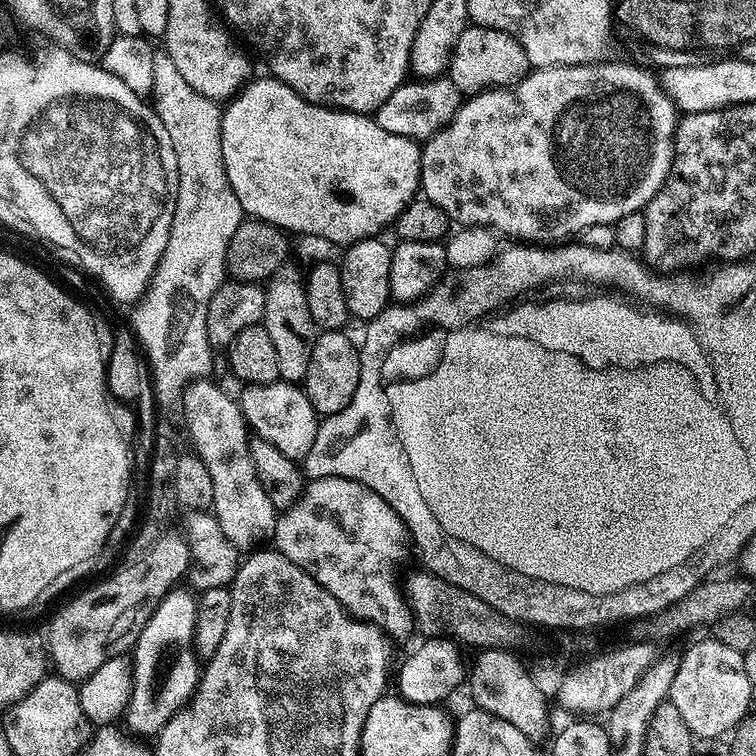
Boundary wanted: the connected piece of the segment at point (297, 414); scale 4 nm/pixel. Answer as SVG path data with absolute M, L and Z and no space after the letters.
M278 379L272 384L249 384L241 389L238 403L249 429L270 442L270 446L282 450L286 458L303 461L304 456L310 454L310 446L314 446L318 427L316 411L303 387Z

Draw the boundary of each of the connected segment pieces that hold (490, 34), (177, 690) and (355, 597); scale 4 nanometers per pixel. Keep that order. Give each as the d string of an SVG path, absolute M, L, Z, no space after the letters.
M469 26L462 30L458 42L452 51L446 69L447 79L458 86L461 94L487 92L489 88L506 88L528 75L530 65L526 58L526 50L510 34L493 28Z
M177 586L164 595L149 618L148 625L136 639L130 656L132 697L126 713L126 728L129 733L140 738L152 738L159 734L169 718L192 699L200 680L202 666L192 651L197 597L191 591L183 592L182 589Z
M344 477L308 480L300 497L277 515L274 544L294 566L302 566L302 570L309 572L318 586L334 594L336 601L357 620L372 624L393 641L413 635L412 609L401 585L400 588L396 585L396 567L407 558L408 548L410 552L410 537L398 514L374 490Z

